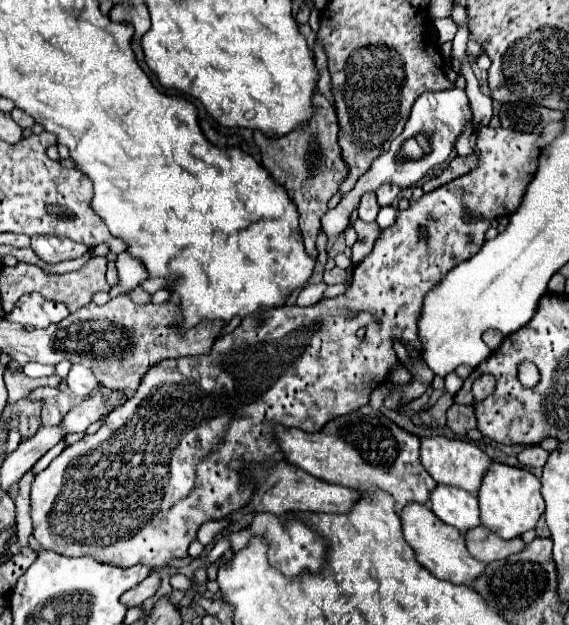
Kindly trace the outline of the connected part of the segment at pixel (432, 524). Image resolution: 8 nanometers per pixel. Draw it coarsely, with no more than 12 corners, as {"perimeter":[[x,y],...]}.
{"perimeter":[[426,504],[400,512],[416,560],[436,578],[472,586],[486,568],[464,536]]}

